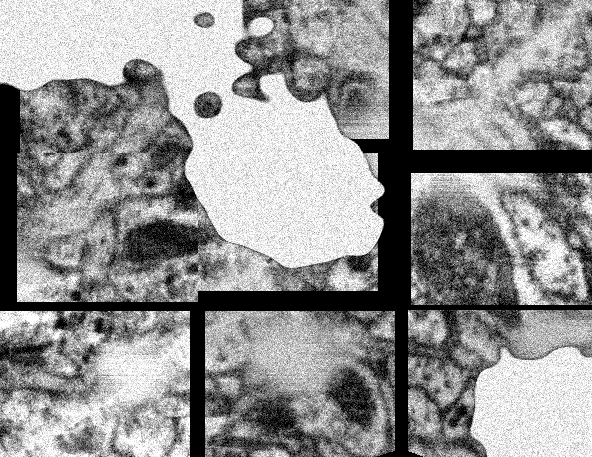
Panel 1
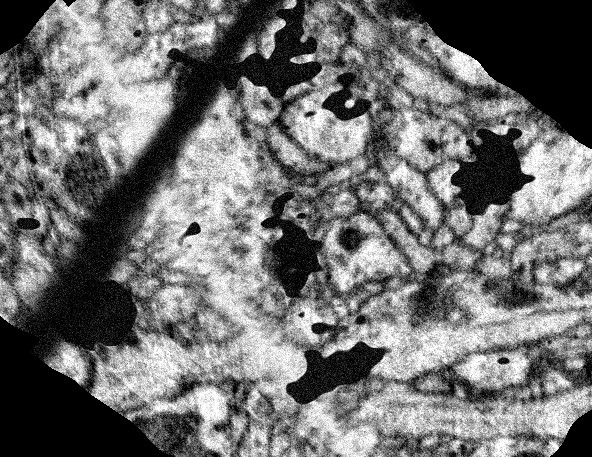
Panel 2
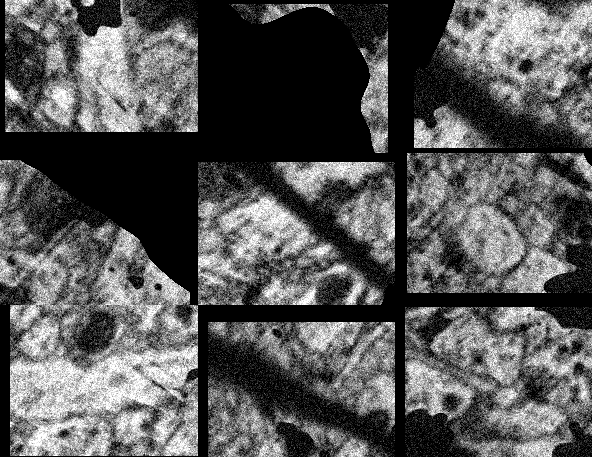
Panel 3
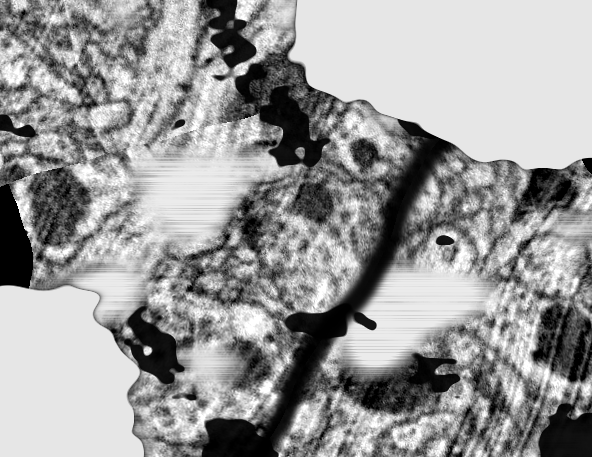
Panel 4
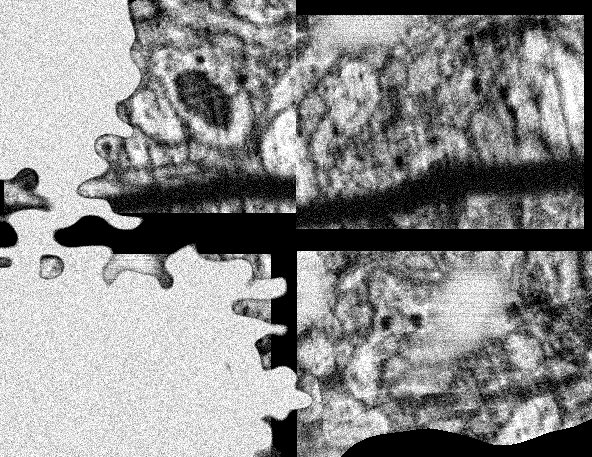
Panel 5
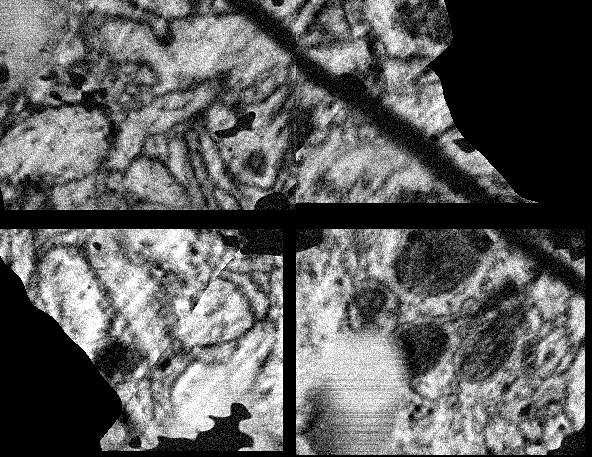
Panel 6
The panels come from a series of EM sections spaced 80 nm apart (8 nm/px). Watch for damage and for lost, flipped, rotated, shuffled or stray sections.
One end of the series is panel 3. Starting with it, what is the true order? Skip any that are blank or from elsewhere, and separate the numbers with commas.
3, 1, 5, 4, 2, 6

